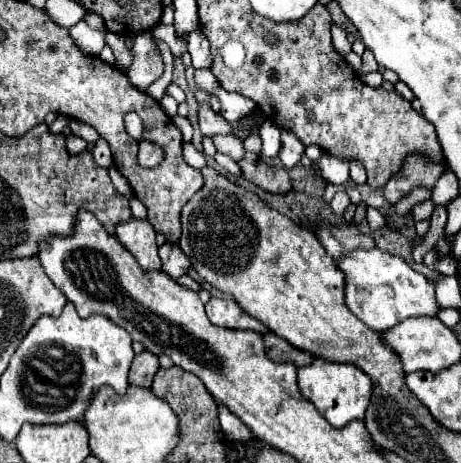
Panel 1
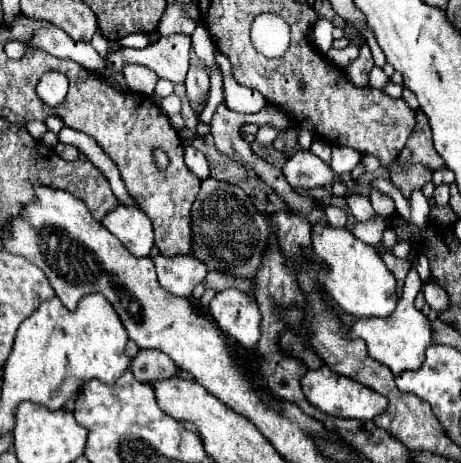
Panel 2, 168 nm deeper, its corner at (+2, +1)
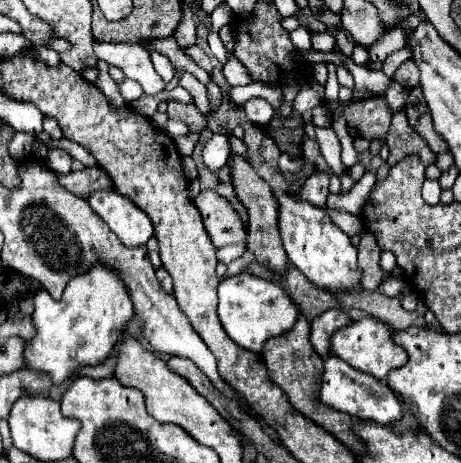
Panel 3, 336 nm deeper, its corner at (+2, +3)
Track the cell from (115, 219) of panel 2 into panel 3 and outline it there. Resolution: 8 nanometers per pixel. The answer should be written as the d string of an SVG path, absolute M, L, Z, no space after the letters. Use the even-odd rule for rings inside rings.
M114 188L92 192L88 204L126 246L142 246L154 234L150 218Z

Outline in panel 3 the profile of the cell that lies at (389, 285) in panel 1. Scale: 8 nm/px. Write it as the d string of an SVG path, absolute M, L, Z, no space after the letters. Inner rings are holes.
M280 188L272 190L272 194L278 200L278 228L288 260L320 288L356 292L360 268L356 262L356 248L350 244L350 238L330 220L324 208L312 206L306 200L298 200Z

